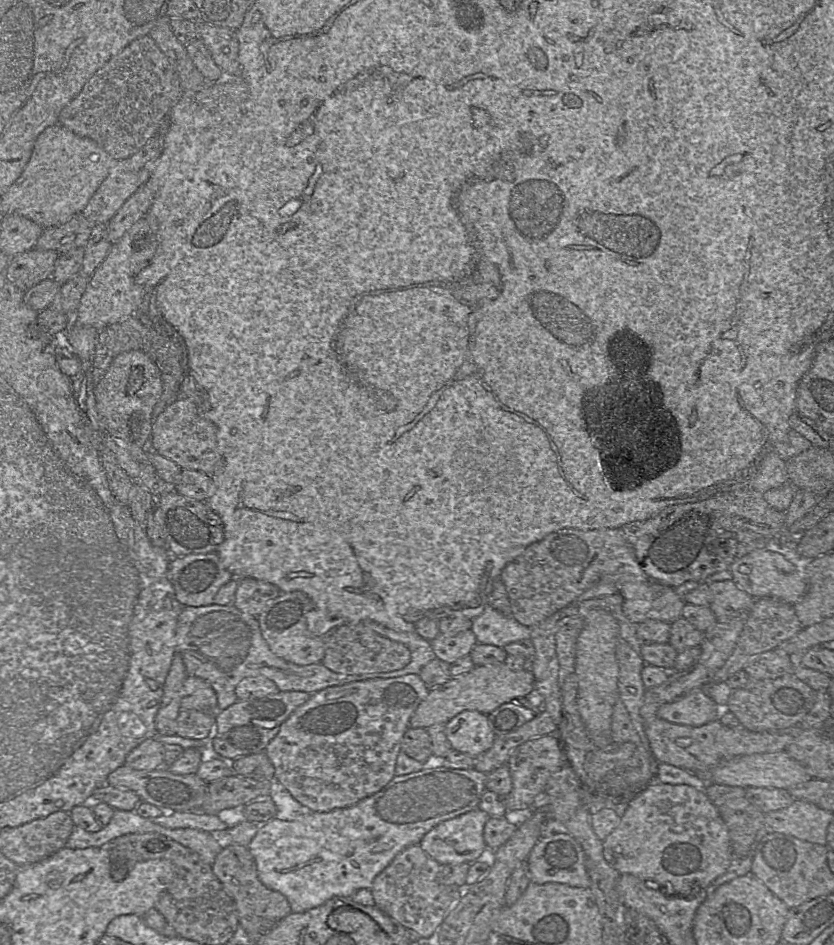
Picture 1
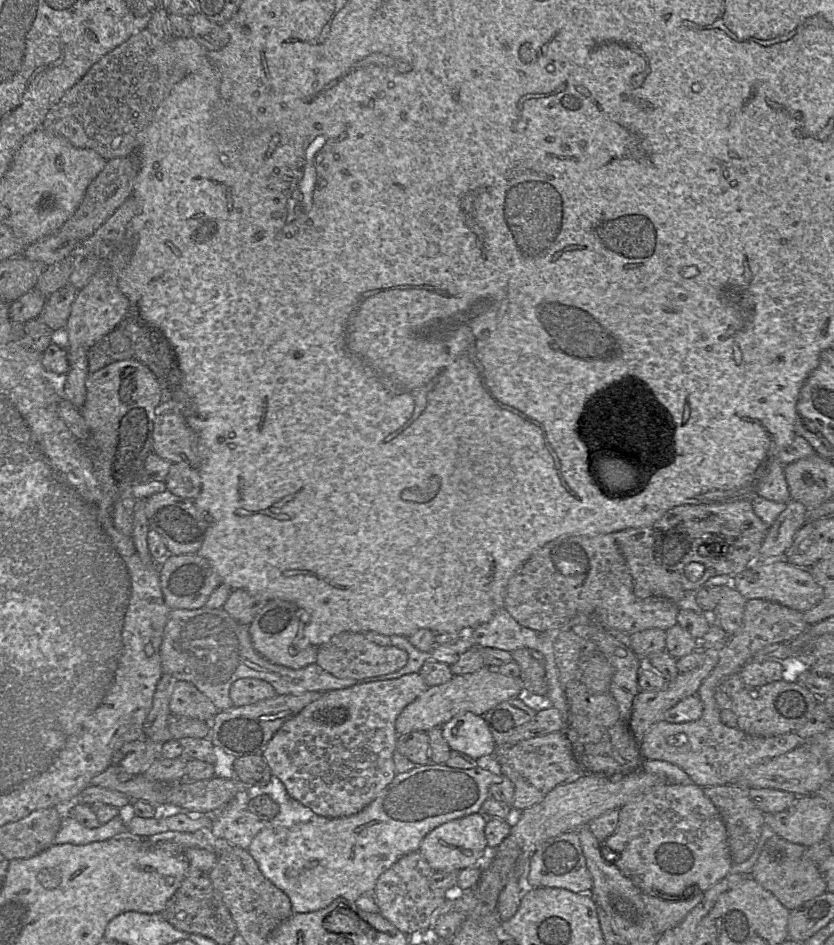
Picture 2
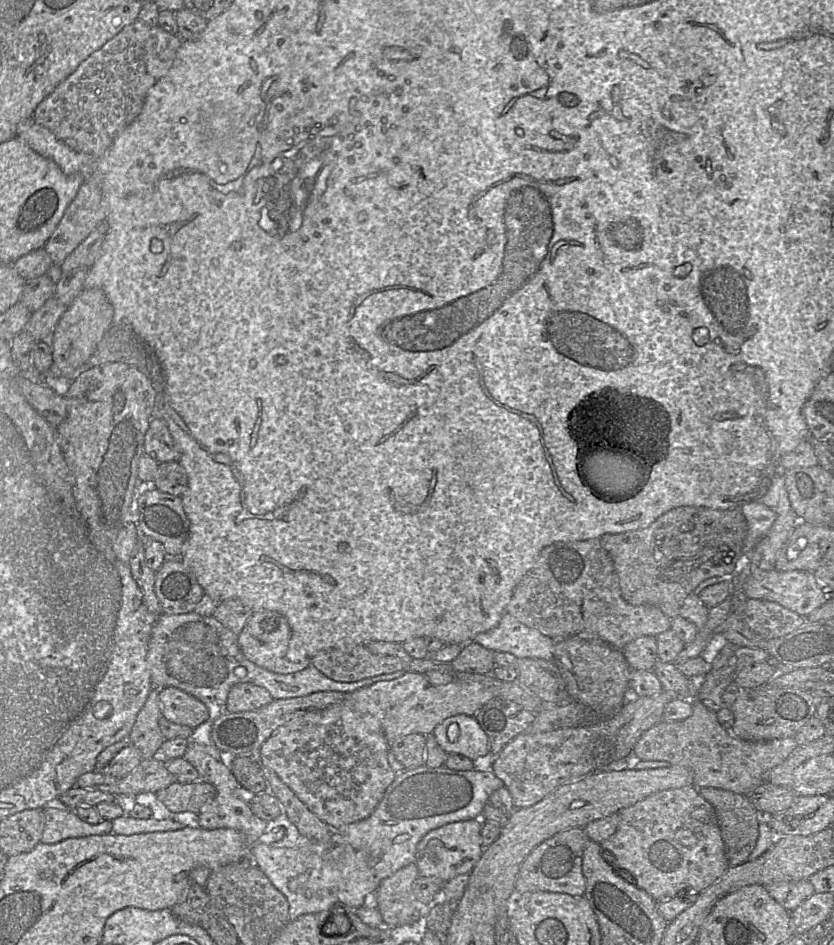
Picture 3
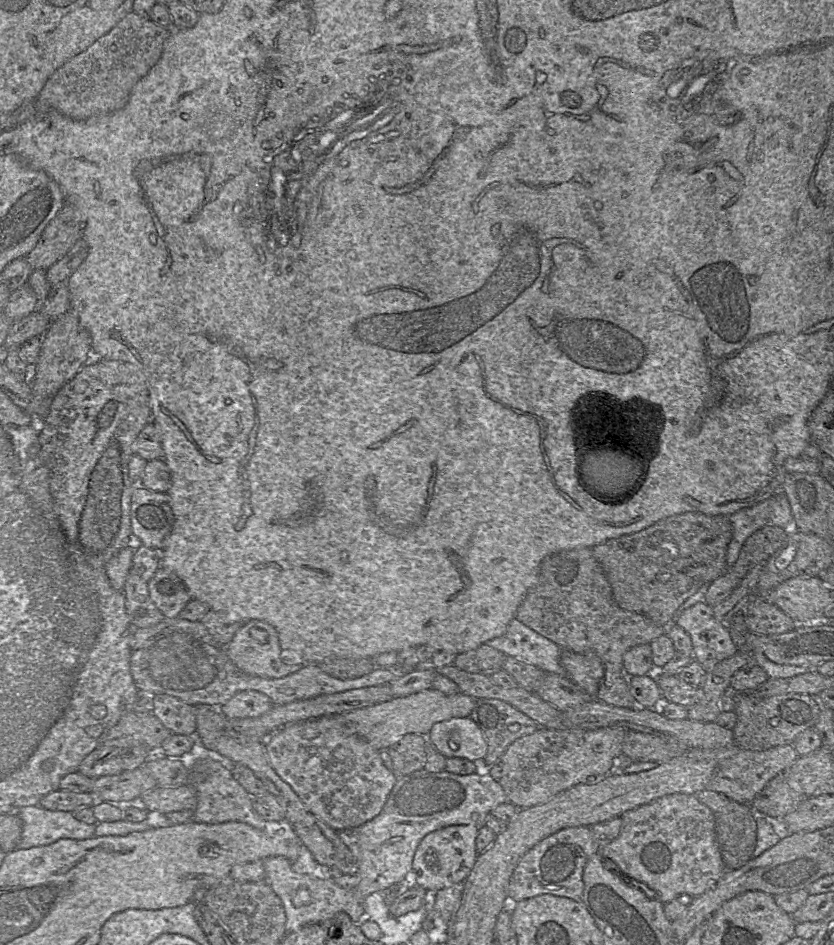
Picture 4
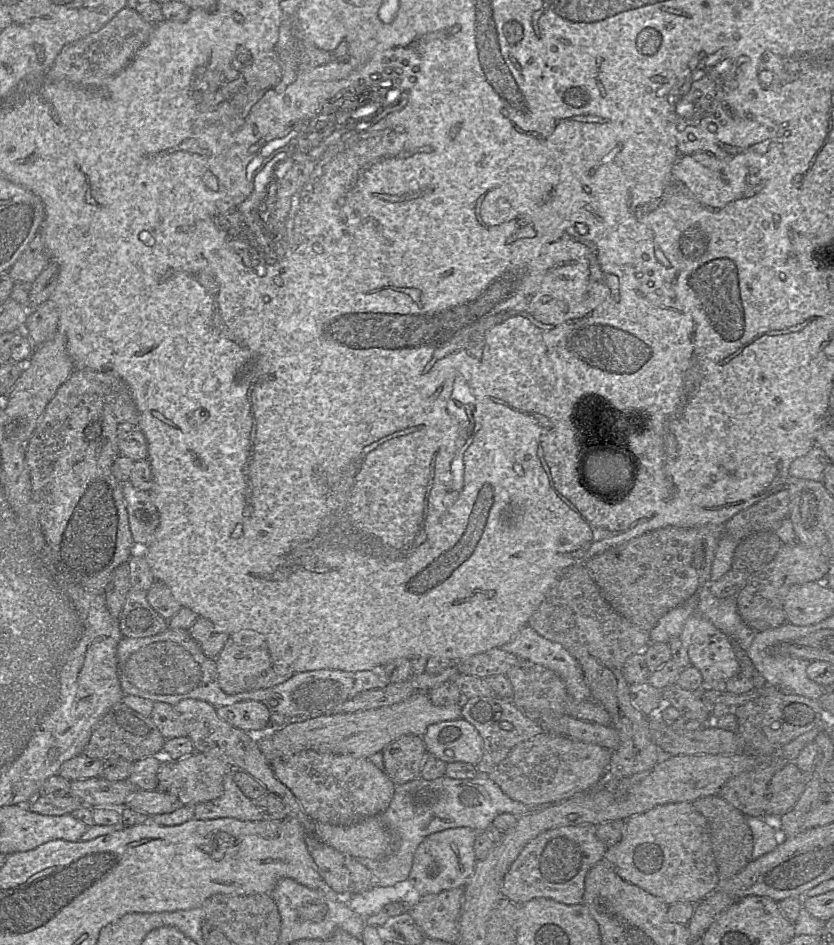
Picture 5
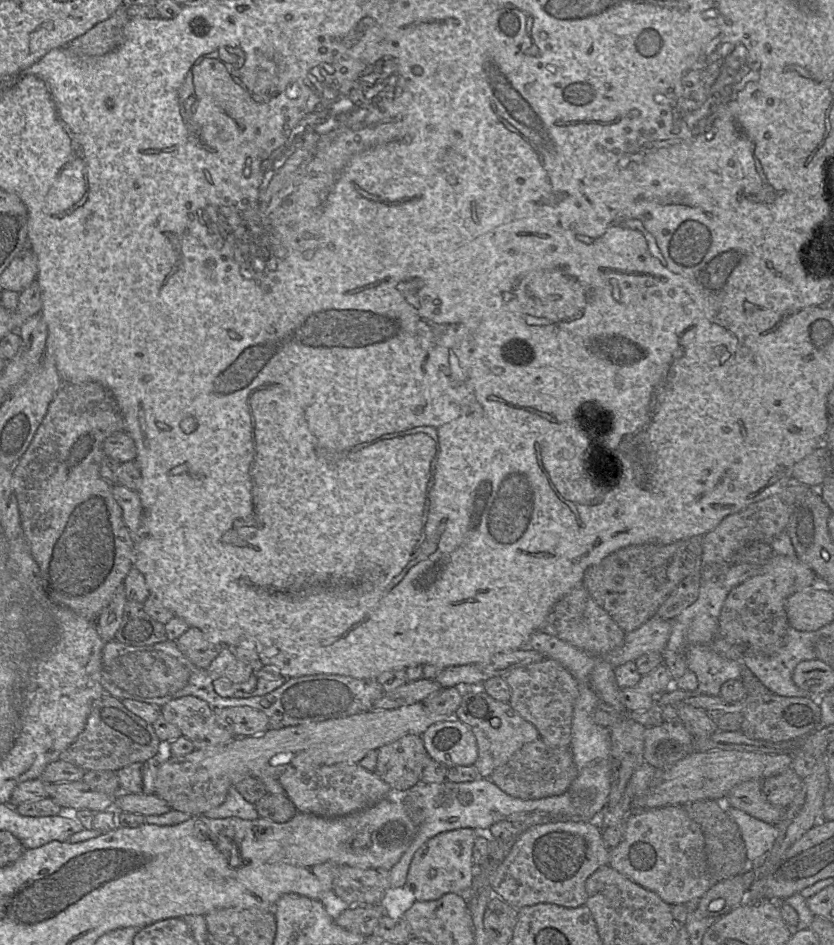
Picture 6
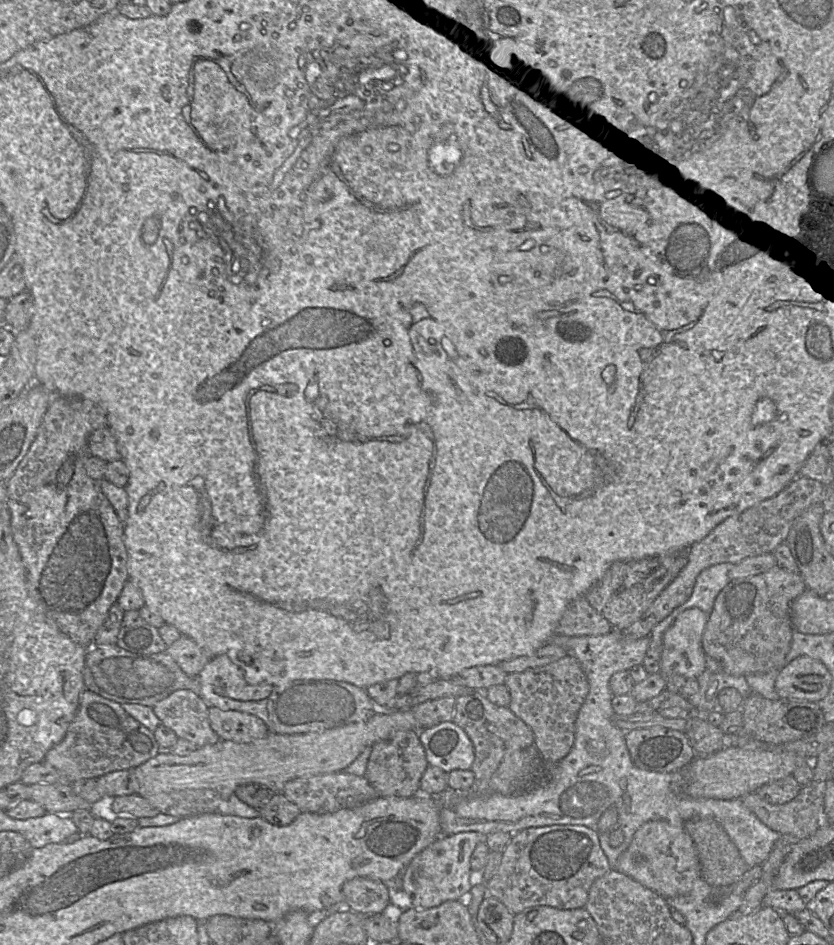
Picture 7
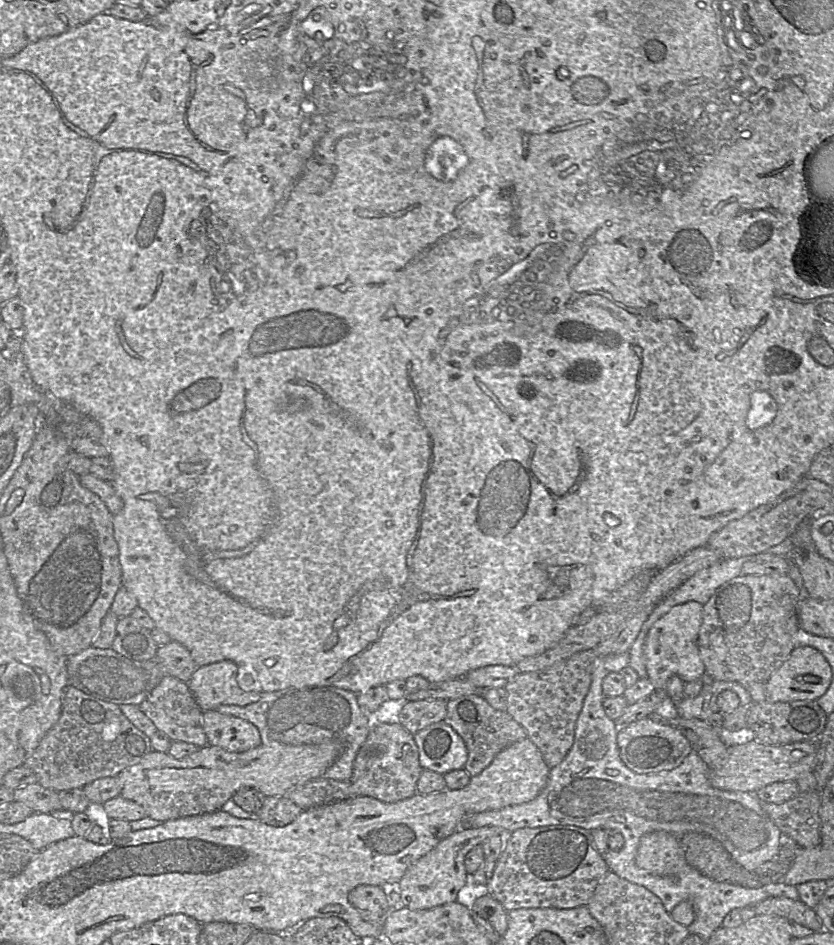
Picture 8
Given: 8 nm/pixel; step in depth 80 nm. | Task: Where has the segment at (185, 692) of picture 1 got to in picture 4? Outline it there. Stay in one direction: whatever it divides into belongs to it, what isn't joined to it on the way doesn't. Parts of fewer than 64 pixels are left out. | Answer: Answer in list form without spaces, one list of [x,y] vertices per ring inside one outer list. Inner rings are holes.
[[[166,694],[153,697],[152,715],[173,734],[189,736],[196,731],[193,706]]]

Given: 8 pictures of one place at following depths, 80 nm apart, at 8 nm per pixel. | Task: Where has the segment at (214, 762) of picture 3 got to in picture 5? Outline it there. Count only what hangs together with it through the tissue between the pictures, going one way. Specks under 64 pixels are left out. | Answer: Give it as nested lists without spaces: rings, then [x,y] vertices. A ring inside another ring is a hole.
[[[228,773],[223,782],[222,795],[212,801],[195,805],[194,819],[212,820],[218,818],[235,818],[240,821],[257,822],[263,820],[255,801],[247,798]]]

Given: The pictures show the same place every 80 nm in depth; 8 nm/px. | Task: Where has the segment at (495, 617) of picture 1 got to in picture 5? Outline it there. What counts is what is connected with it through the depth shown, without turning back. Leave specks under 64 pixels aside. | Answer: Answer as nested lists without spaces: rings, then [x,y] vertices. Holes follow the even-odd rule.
[[[526,624],[512,641],[500,648],[521,660],[540,664],[557,673],[565,683],[568,698],[573,701],[592,699],[577,659],[564,646],[544,638],[531,626]]]

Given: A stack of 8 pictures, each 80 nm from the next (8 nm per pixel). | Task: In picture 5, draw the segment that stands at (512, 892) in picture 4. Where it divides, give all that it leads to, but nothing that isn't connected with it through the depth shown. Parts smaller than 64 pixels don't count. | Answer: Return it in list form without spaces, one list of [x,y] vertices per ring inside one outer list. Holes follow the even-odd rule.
[[[560,826],[532,839],[505,874],[501,887],[502,897],[517,905],[539,897],[567,905],[583,903],[586,875],[597,862],[605,858],[608,849],[597,837],[596,826]]]

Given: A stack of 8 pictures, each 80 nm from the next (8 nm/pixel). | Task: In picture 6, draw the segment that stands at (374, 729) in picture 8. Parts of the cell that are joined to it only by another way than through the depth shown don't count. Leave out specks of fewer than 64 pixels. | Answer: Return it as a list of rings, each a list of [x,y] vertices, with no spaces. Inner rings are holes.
[[[408,734],[378,749],[374,772],[391,787],[393,794],[401,794],[421,781],[423,769],[429,758],[431,757],[425,749],[421,736]]]

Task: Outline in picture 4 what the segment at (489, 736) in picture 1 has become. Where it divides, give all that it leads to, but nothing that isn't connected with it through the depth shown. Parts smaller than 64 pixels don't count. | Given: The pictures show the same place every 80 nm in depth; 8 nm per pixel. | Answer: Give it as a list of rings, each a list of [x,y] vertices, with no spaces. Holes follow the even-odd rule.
[[[469,716],[435,723],[428,733],[427,741],[446,758],[475,761],[484,759],[487,754],[486,739]]]

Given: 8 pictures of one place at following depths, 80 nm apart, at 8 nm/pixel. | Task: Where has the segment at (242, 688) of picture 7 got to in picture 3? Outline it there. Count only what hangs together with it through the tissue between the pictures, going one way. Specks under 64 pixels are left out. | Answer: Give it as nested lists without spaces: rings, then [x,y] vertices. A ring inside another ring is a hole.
[[[261,610],[252,614],[238,635],[238,644],[249,661],[277,674],[301,671],[311,664],[313,658],[306,655],[302,642],[293,636],[287,617],[271,610]],[[289,653],[293,655],[294,660],[289,658]]]

